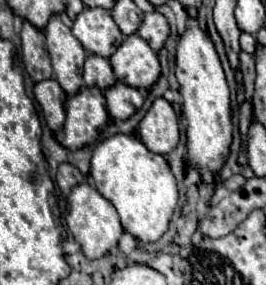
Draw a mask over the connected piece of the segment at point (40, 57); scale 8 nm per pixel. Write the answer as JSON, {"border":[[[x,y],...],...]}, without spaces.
{"border":[[[22,21],[20,39],[22,39],[22,61],[28,75],[34,79],[34,83],[50,79],[52,65],[46,51],[44,33],[38,31],[30,21]]]}

